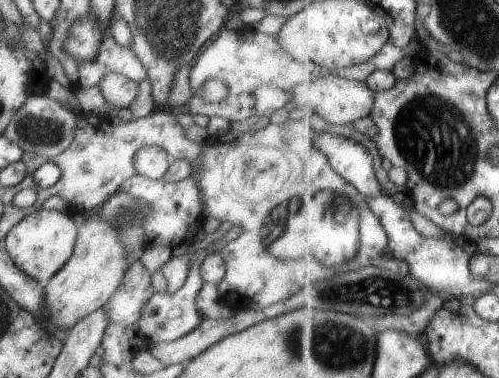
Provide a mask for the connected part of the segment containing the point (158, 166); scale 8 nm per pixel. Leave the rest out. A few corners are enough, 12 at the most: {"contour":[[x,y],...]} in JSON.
{"contour":[[158,145],[134,155],[136,173],[160,180],[172,159]]}

